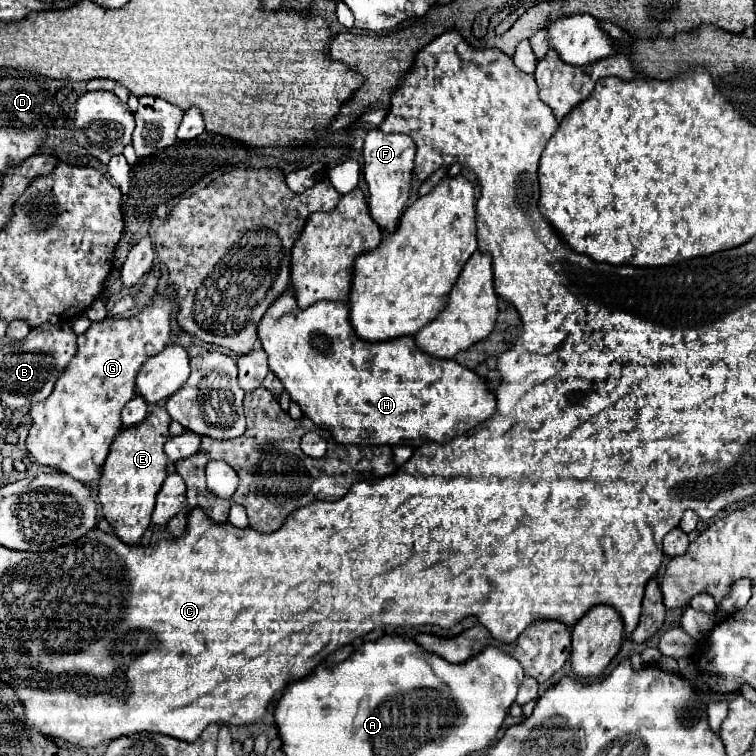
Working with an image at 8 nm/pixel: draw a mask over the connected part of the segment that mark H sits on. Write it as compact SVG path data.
M285 290L267 308L267 314L263 314L257 326L257 336L267 352L269 368L283 382L291 402L299 404L307 418L311 418L317 426L325 426L341 444L397 446L407 440L449 442L495 412L495 396L487 390L481 376L459 366L455 360L443 360L431 354L427 356L417 348L413 336L401 336L375 344L361 340L349 322L347 302L319 301L299 310L295 292Z

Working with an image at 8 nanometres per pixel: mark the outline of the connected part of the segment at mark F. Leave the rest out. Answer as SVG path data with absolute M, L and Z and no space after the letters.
M373 128L365 136L363 144L363 176L369 188L369 212L377 226L385 232L395 232L405 212L405 204L411 196L413 168L415 168L415 142L405 134L385 134Z

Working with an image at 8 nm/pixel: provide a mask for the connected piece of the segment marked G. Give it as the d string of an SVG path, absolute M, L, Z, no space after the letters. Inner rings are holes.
M153 296L151 304L141 314L133 318L107 318L103 322L93 322L91 328L77 338L77 354L69 362L67 370L59 376L51 398L35 402L31 406L33 424L25 446L33 454L37 464L51 466L83 484L93 482L101 476L109 446L121 430L121 410L135 396L135 376L139 372L139 366L143 366L147 358L159 354L159 350L165 348L171 336L171 308L173 302L169 300L169 296Z

